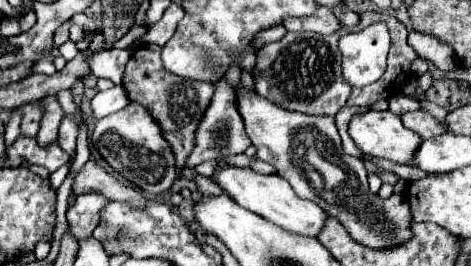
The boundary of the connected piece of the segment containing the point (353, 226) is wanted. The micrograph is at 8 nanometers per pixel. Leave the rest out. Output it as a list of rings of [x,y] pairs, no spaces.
[[[241,86],[237,90],[237,106],[243,116],[247,134],[251,138],[253,146],[257,148],[257,158],[275,166],[279,176],[283,176],[301,198],[319,204],[329,216],[337,218],[339,224],[347,230],[347,234],[357,244],[365,246],[365,248],[383,250],[383,248],[401,246],[413,238],[413,232],[411,232],[413,216],[411,216],[409,202],[401,194],[391,194],[389,198],[383,200],[383,198],[379,198],[379,194],[373,194],[369,190],[367,170],[365,170],[363,162],[347,156],[341,148],[341,138],[339,138],[339,132],[335,126],[335,116],[307,116],[301,112],[289,112],[281,106],[275,106],[267,98],[261,98],[259,94],[243,92]]]

